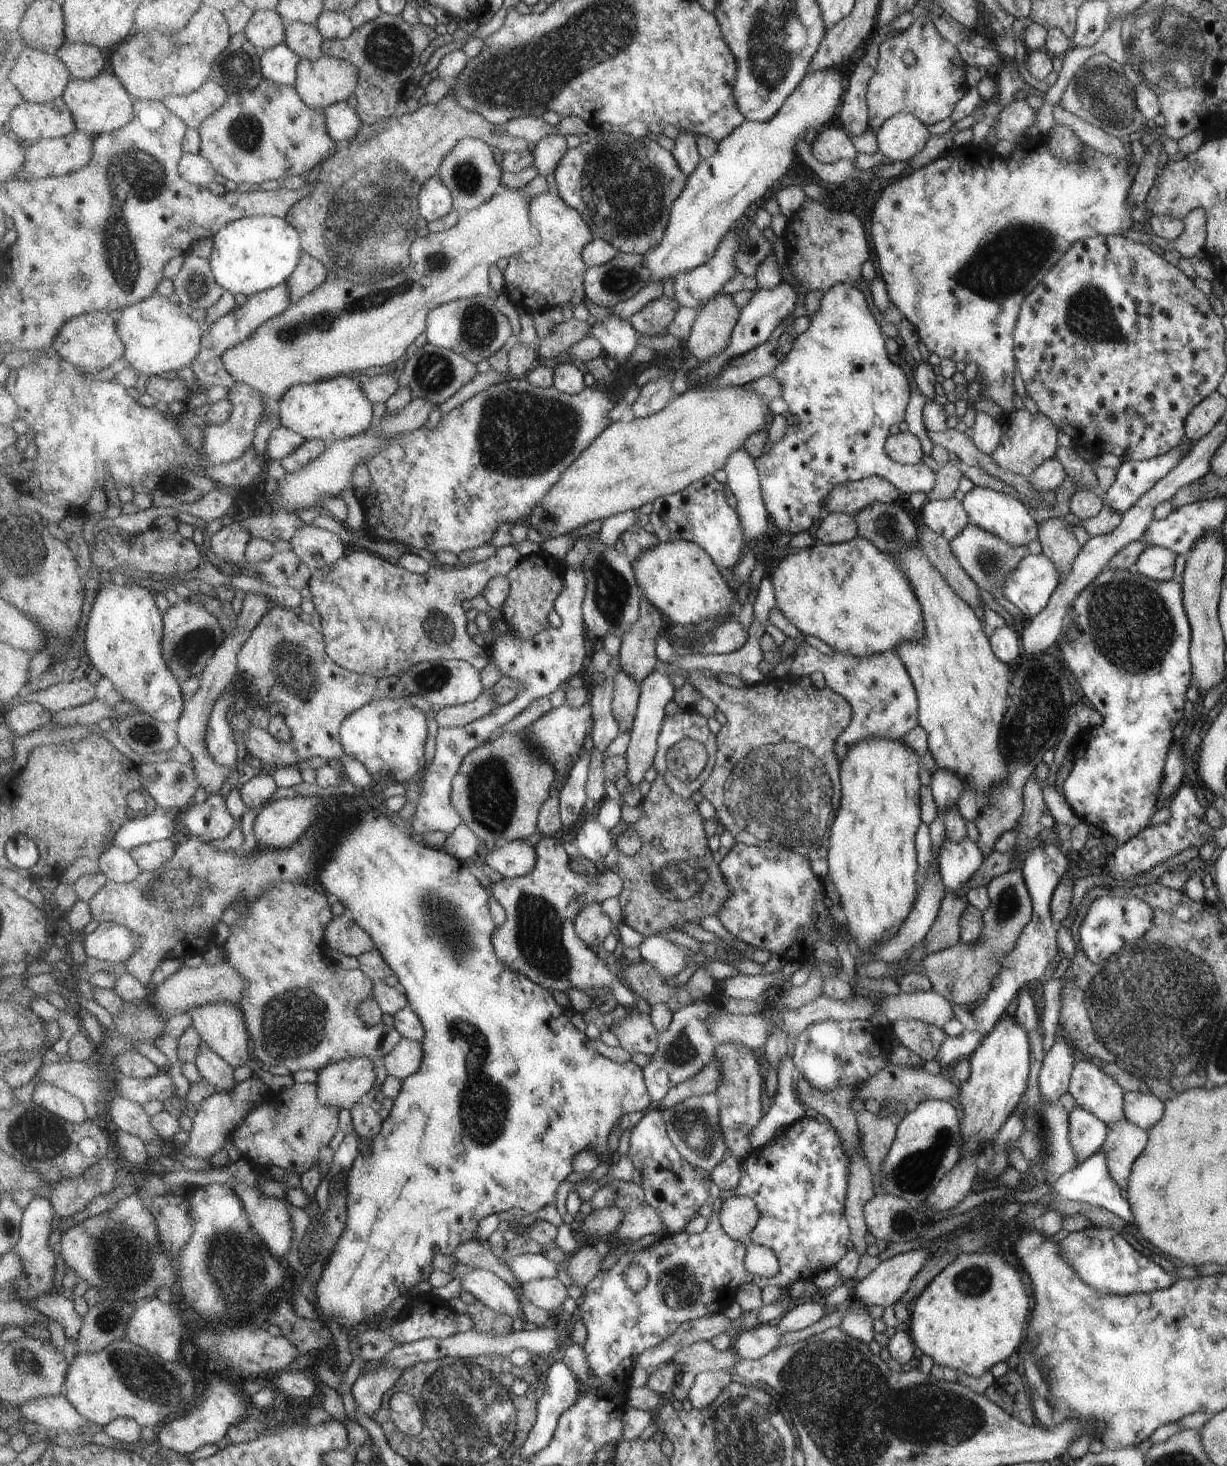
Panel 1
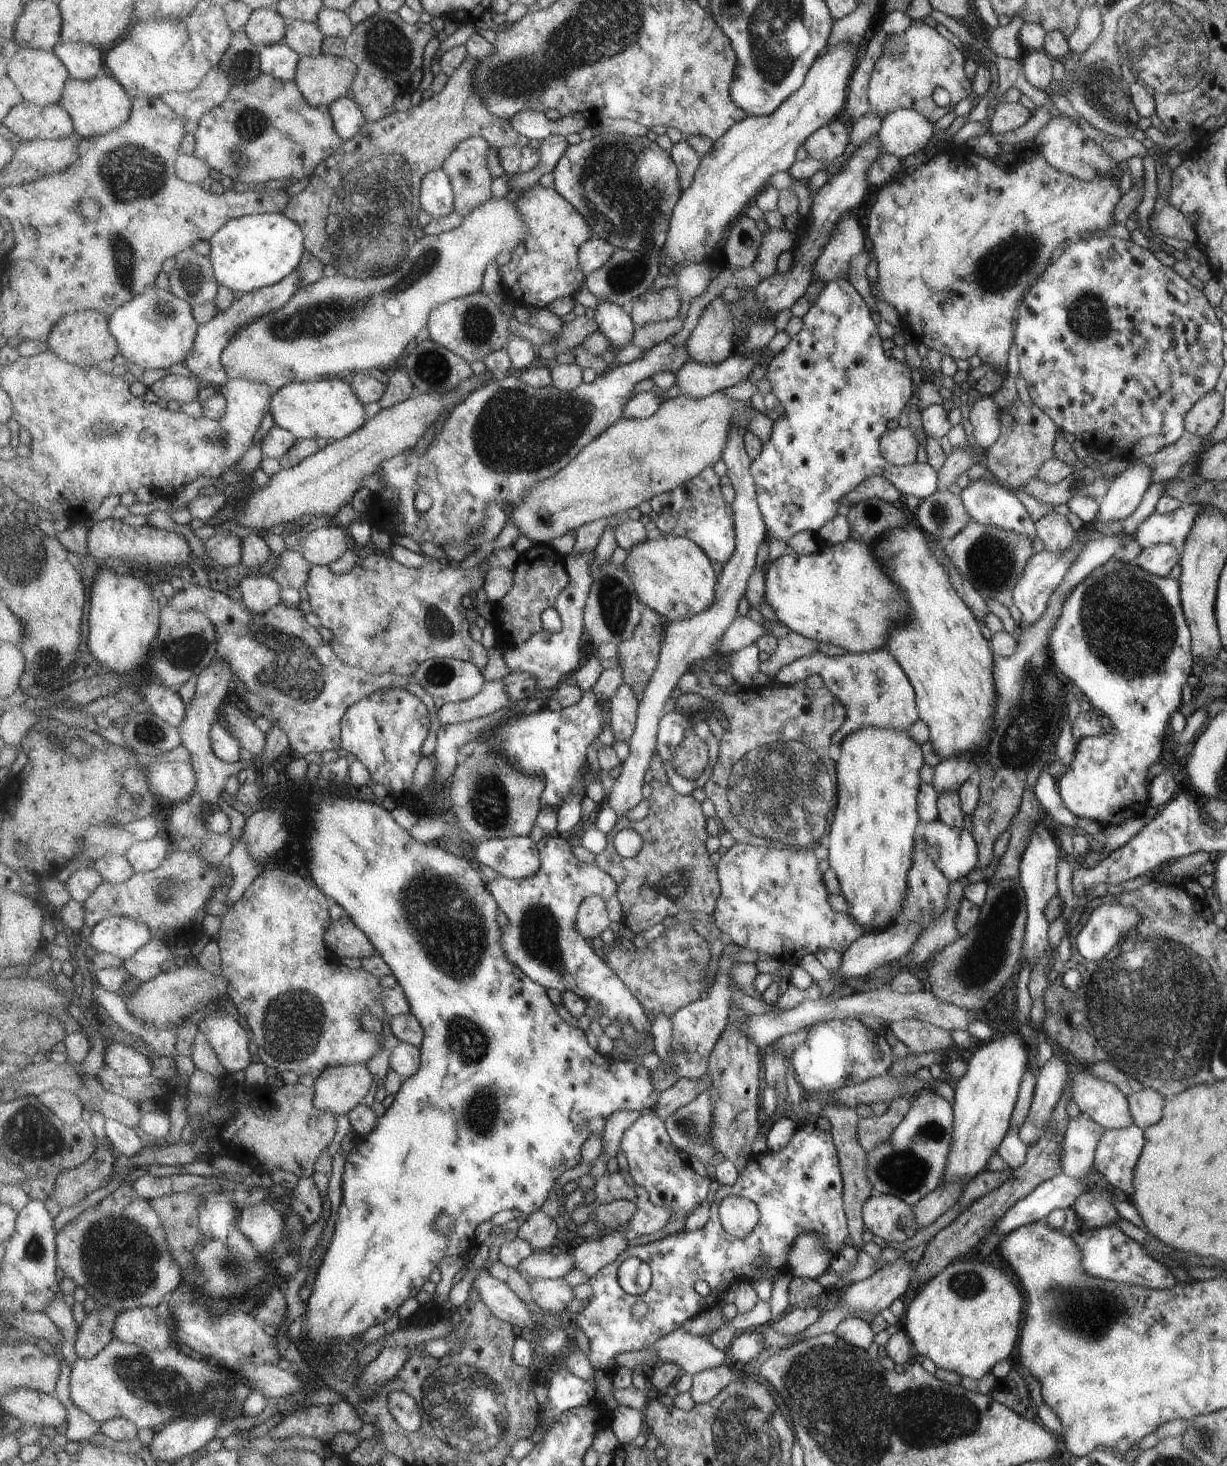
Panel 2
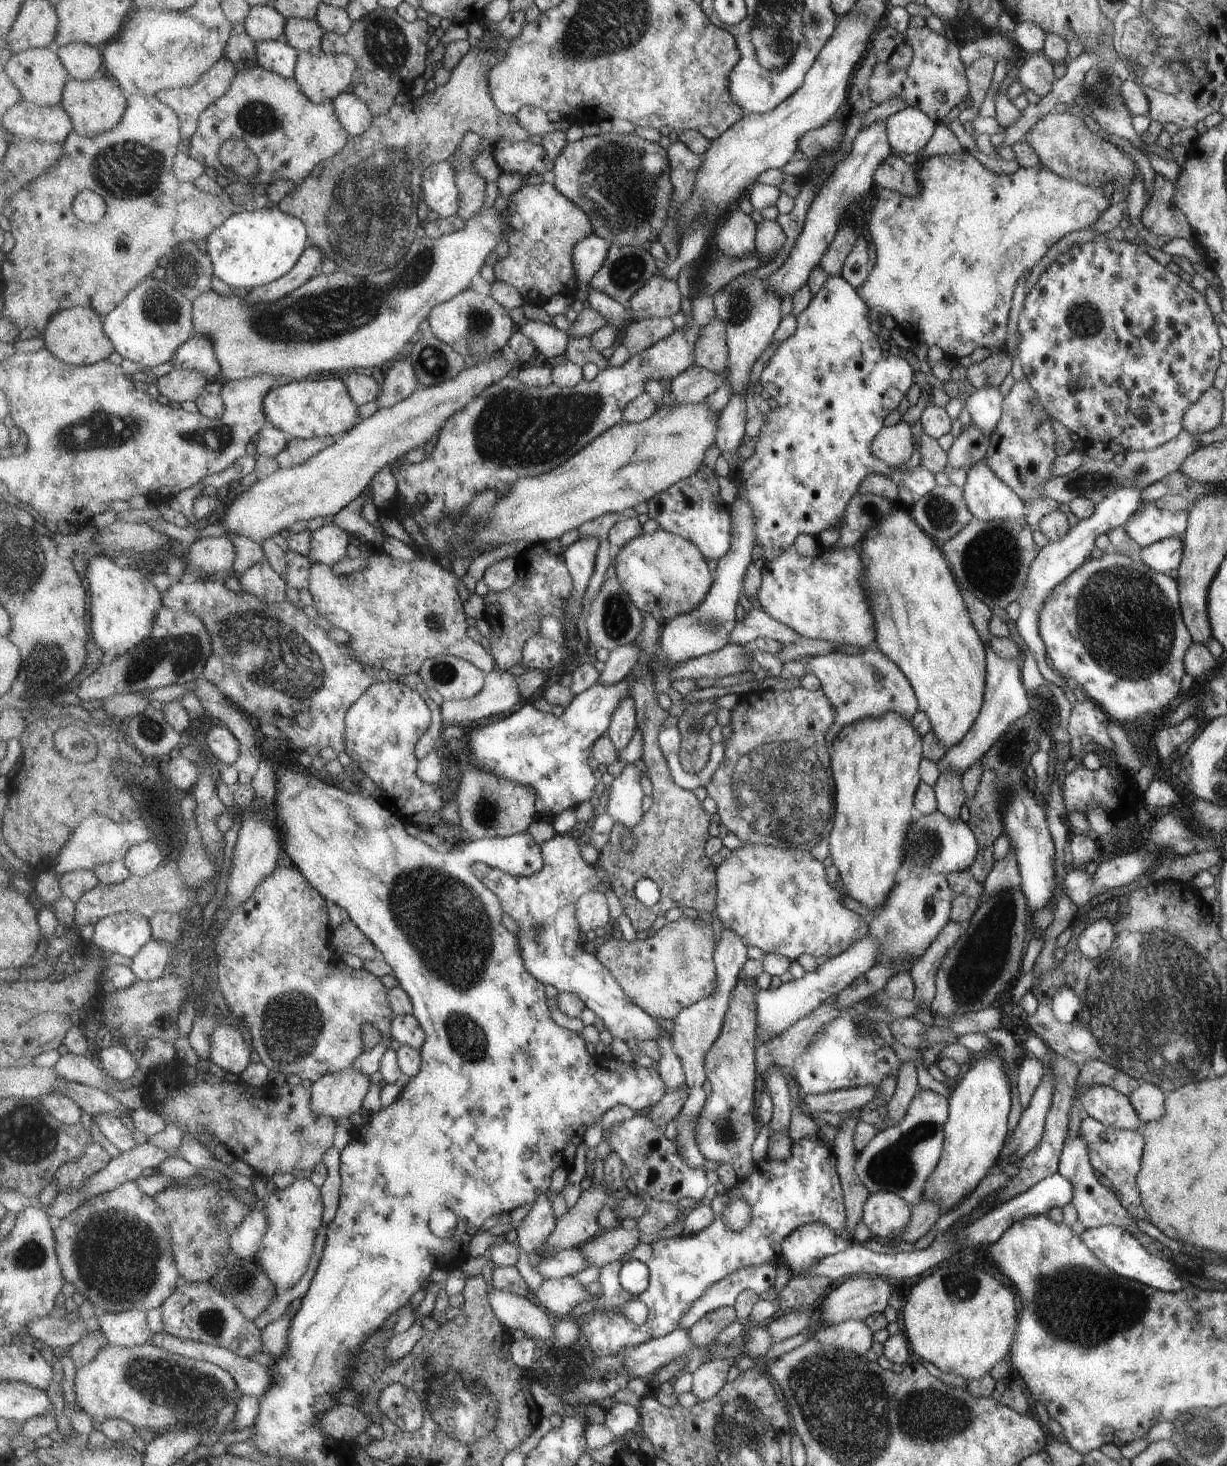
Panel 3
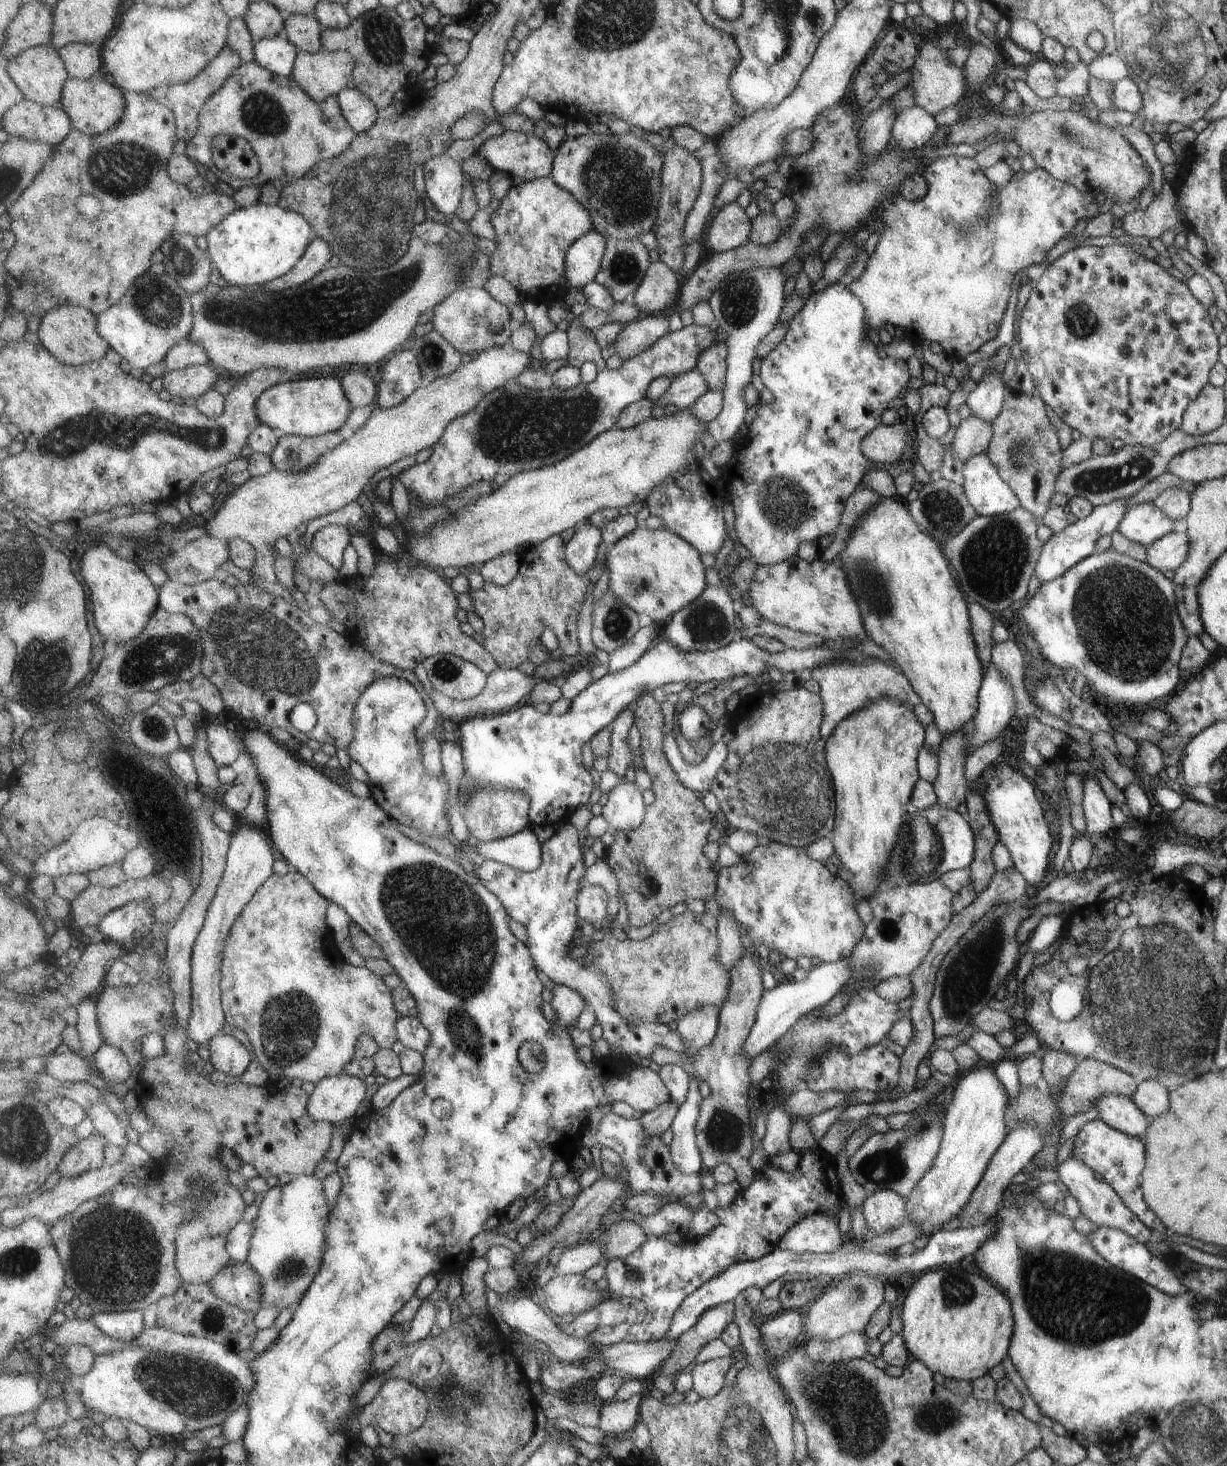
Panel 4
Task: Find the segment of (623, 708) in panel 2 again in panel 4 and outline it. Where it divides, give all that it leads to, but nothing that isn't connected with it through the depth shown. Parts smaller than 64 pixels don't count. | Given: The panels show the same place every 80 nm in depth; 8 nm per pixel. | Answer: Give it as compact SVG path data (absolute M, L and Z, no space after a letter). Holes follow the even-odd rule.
M634 707L625 709L613 722L611 756L607 758L608 769L619 777L624 777L631 768L634 752L631 748L630 730L636 722Z

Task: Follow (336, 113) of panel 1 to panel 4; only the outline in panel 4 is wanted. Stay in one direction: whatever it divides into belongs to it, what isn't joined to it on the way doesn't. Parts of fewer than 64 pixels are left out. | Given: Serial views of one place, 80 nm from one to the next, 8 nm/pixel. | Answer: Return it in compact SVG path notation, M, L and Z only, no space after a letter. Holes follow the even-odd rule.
M345 88L337 95L343 114L356 134L367 132L378 121L380 108L361 89Z

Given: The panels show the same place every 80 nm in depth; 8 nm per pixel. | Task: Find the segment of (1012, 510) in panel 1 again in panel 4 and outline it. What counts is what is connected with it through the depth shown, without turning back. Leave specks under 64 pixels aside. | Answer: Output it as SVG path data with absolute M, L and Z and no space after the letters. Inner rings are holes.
M985 452L962 463L963 490L977 515L1010 513L1021 506L1014 491L998 473Z

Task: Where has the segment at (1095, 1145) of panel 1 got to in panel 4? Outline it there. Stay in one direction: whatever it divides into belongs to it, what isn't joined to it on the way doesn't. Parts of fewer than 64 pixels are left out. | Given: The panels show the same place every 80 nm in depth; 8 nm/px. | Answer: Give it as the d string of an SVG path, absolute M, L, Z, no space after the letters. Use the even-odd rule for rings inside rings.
M1069 1155L1059 1166L1055 1167L1061 1181L1068 1190L1068 1194L1075 1198L1080 1208L1080 1216L1091 1220L1097 1227L1109 1227L1110 1229L1123 1231L1140 1243L1149 1240L1150 1230L1133 1214L1125 1205L1119 1195L1105 1181L1095 1178L1094 1172L1081 1160Z

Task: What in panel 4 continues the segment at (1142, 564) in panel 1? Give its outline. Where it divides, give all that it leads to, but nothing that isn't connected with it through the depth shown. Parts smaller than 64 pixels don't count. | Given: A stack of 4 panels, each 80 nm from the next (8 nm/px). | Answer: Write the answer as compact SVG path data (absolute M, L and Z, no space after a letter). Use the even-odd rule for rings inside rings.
M1172 531L1154 540L1146 547L1145 560L1158 571L1175 570L1184 560L1188 551L1186 532Z

